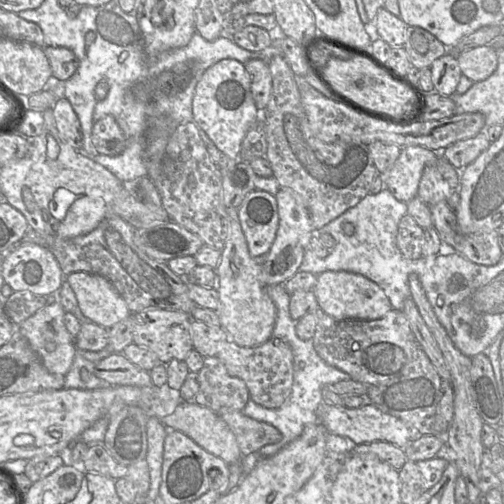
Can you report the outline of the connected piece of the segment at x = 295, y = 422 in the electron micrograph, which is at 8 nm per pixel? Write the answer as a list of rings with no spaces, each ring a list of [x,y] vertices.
[[[281,284],[267,286],[267,294],[276,307],[276,322],[272,333],[272,338],[278,338],[288,344],[293,353],[293,385],[289,398],[277,409],[265,408],[253,400],[249,399],[243,410],[244,415],[259,422],[268,423],[274,426],[281,433],[281,440],[278,443],[262,447],[258,454],[260,457],[270,457],[301,436],[304,428],[310,424],[320,422],[317,416],[317,410],[323,403],[322,390],[324,386],[333,385],[340,381],[350,380],[351,377],[323,361],[316,353],[312,339],[304,341],[296,334],[296,321],[289,313],[290,294]]]

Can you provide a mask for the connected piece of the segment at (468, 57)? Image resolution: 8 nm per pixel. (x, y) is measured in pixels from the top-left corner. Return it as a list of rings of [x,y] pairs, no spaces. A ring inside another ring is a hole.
[[[489,44],[463,51],[457,56],[461,74],[472,82],[491,76],[497,68],[497,51]]]

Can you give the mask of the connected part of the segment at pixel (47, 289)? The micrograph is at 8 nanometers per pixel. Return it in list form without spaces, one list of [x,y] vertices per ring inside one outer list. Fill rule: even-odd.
[[[18,243],[2,259],[4,282],[14,291],[29,291],[35,295],[47,296],[59,291],[66,276],[52,252],[34,243]]]

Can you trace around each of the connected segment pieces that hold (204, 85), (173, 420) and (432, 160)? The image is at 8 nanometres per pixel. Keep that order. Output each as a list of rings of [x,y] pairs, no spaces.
[[[222,59],[209,67],[198,81],[192,100],[192,122],[206,133],[218,150],[237,160],[241,143],[252,125],[260,119],[250,90],[250,78],[244,64]]]
[[[183,402],[161,422],[167,433],[182,432],[228,465],[240,461],[243,457],[229,426],[207,407],[194,402]]]
[[[422,146],[400,148],[396,162],[386,173],[380,175],[383,189],[388,189],[398,201],[408,203],[417,196],[424,169],[435,165],[440,153]]]

